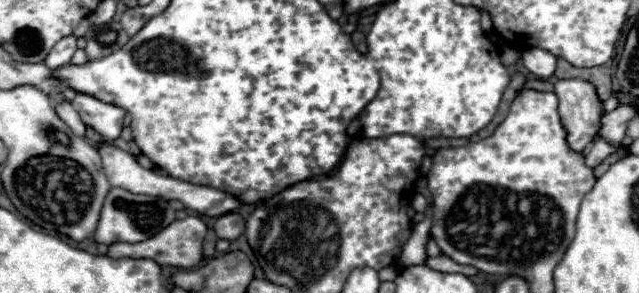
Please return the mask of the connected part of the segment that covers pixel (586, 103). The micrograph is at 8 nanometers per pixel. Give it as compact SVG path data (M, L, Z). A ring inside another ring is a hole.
M560 79L560 81L556 81L554 87L556 87L556 97L560 99L558 113L560 113L560 119L562 119L562 127L566 127L566 143L570 143L572 151L578 151L578 153L588 151L588 155L592 153L594 165L602 163L616 149L612 149L606 141L598 141L598 143L592 141L594 133L600 127L600 117L602 117L602 105L600 105L600 99L598 99L594 87L588 81L582 81L582 79Z

